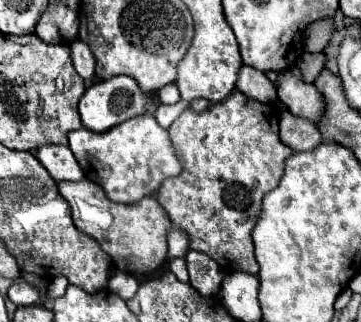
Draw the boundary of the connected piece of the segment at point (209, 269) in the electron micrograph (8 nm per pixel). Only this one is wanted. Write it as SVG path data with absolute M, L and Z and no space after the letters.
M189 250L185 260L187 260L191 286L201 296L215 296L219 292L221 280L223 280L223 274L221 274L217 262L197 250Z

